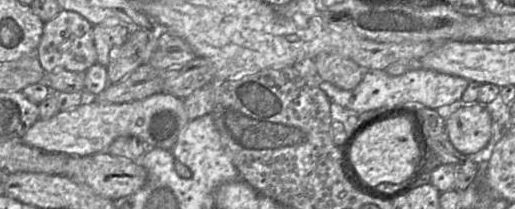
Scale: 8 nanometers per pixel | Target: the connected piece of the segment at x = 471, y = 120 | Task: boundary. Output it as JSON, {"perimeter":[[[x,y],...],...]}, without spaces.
{"perimeter":[[[478,101],[466,103],[445,120],[449,140],[464,155],[481,155],[493,134],[490,109]]]}

